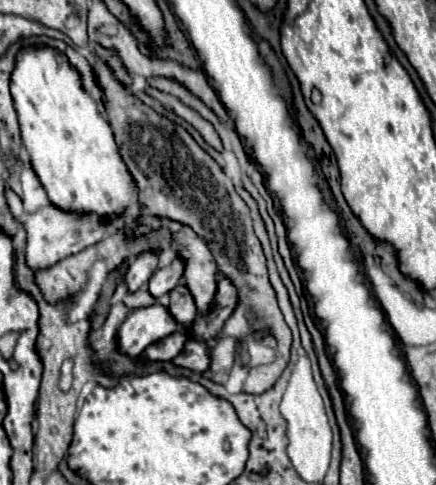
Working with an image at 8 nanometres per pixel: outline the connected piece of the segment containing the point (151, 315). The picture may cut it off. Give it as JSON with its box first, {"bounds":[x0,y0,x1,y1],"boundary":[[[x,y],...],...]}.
{"bounds":[118,302,178,356],"boundary":[[[156,302],[152,306],[136,308],[118,330],[118,350],[136,356],[156,340],[170,336],[176,328],[178,322],[170,316],[168,306]]]}

